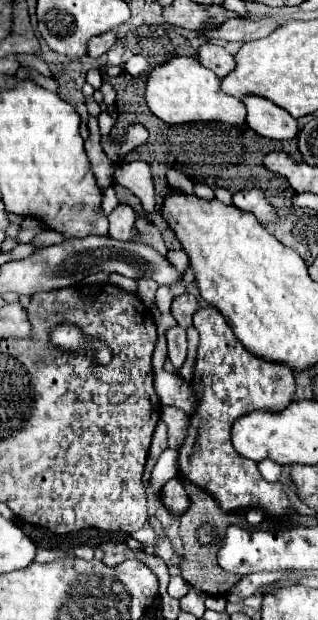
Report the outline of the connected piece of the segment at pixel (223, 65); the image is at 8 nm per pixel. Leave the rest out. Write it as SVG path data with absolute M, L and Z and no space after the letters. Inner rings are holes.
M203 44L201 52L197 50L197 60L201 62L201 66L213 70L219 78L227 76L235 68L235 58L225 48L215 44Z

